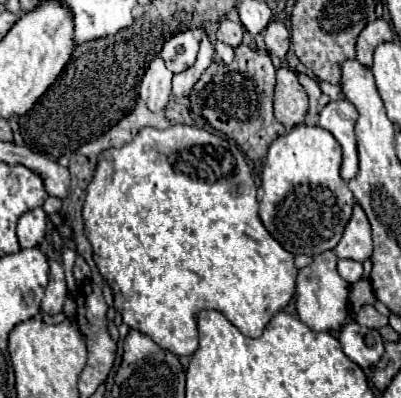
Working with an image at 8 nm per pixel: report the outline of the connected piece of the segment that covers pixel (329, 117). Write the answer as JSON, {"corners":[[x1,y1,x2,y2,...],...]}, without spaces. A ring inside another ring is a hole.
{"corners":[[330,101,326,107,322,107,318,115,318,125,334,135,334,139,342,147,342,169,340,177,344,181,350,181,358,173,358,151,356,151,356,137,354,137,354,119,356,111,352,103]]}

